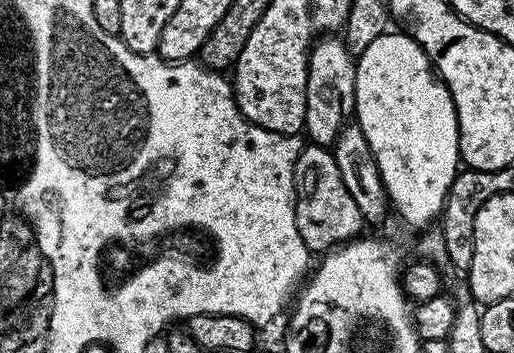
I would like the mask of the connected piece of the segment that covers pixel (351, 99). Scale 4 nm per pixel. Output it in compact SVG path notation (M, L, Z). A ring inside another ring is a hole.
M322 37L310 48L304 135L313 146L333 148L336 137L355 114L357 68L356 59L350 55L341 38Z

